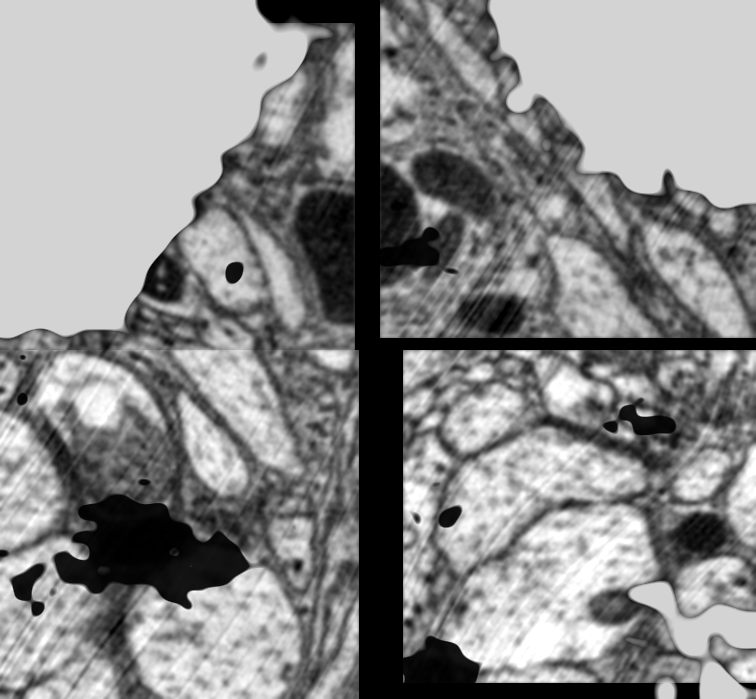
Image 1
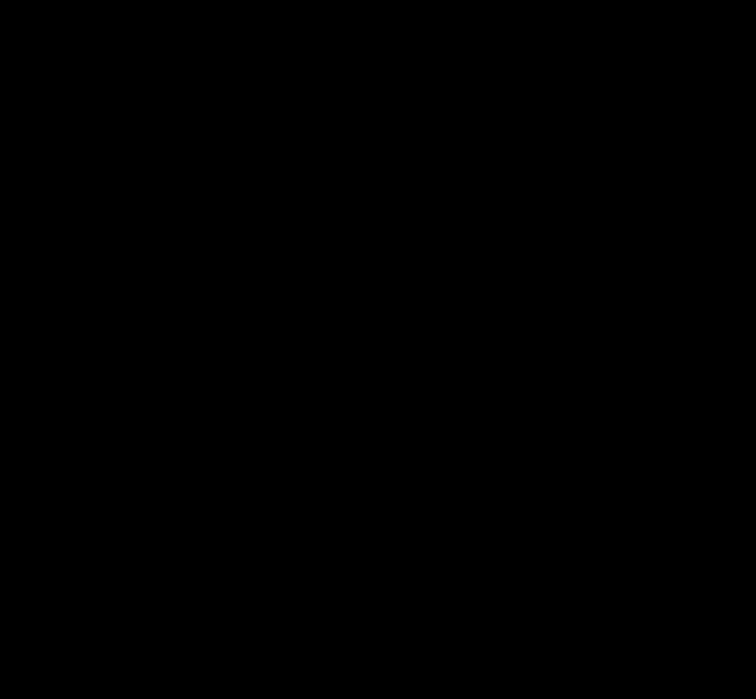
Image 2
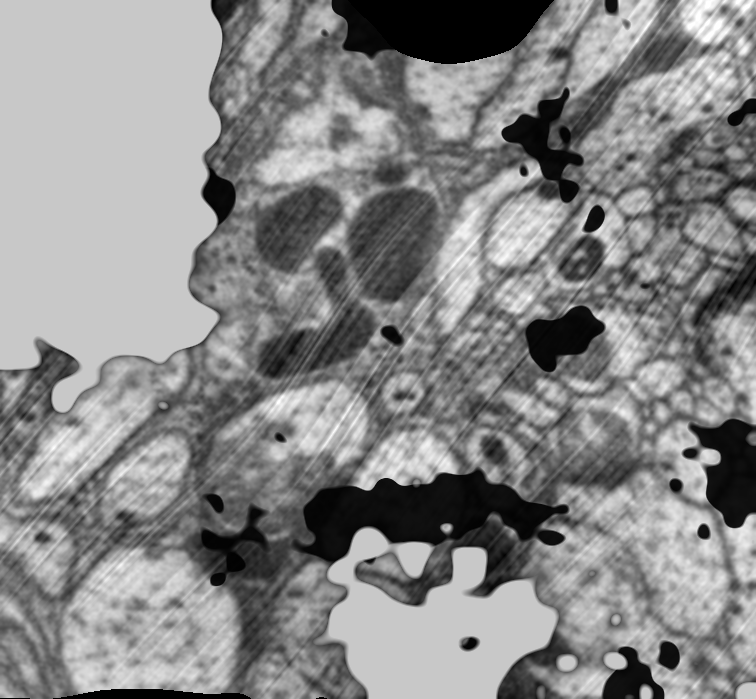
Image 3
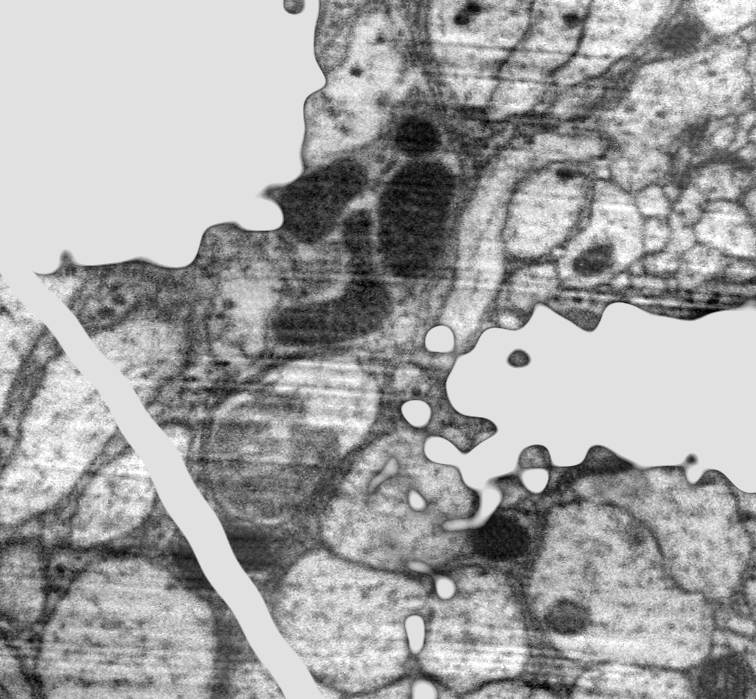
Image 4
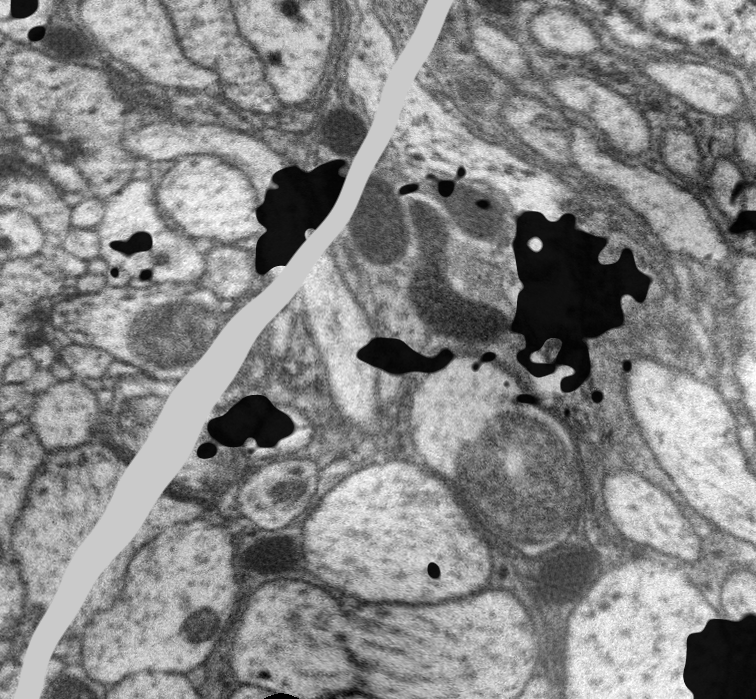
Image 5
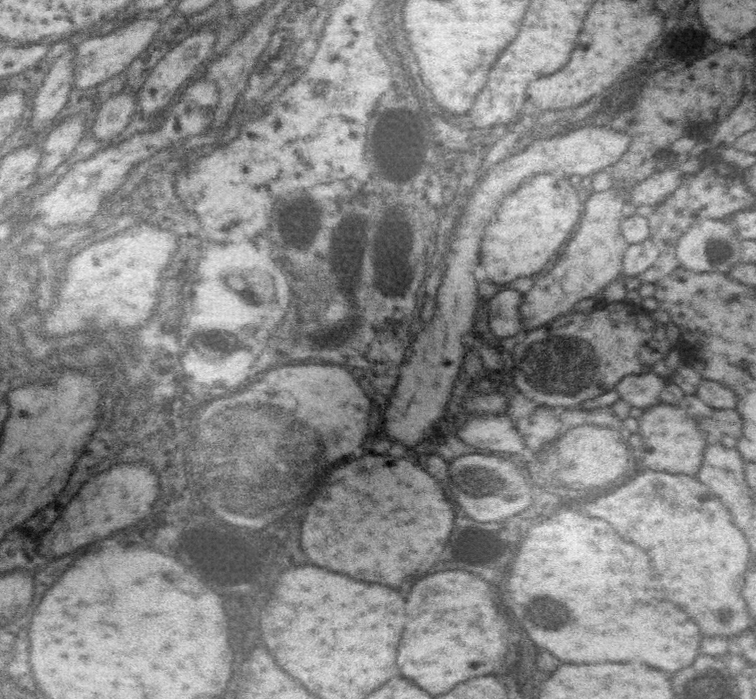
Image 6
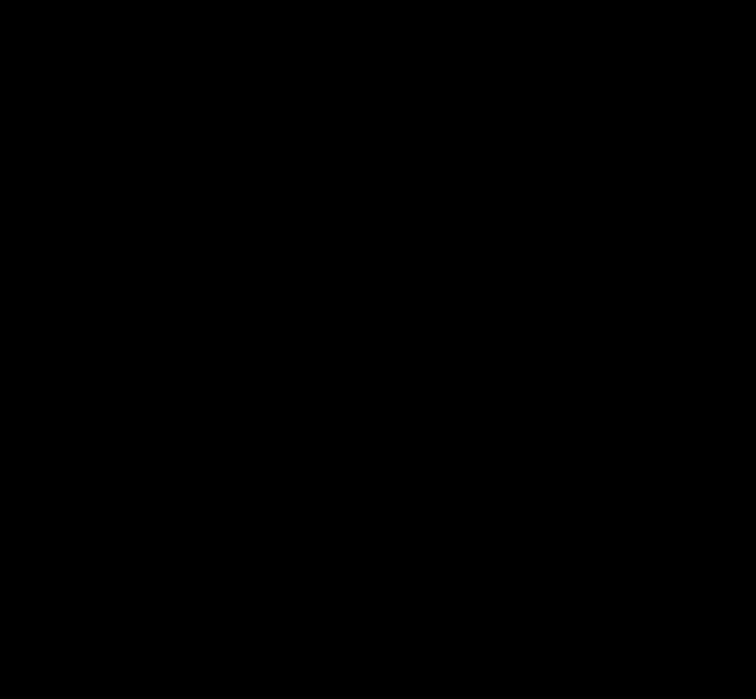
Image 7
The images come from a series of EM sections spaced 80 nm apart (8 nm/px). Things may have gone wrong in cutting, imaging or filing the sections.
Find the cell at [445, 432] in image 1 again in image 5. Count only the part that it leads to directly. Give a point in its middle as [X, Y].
[68, 414]

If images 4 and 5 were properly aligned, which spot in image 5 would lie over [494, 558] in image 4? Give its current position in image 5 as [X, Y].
[271, 573]

